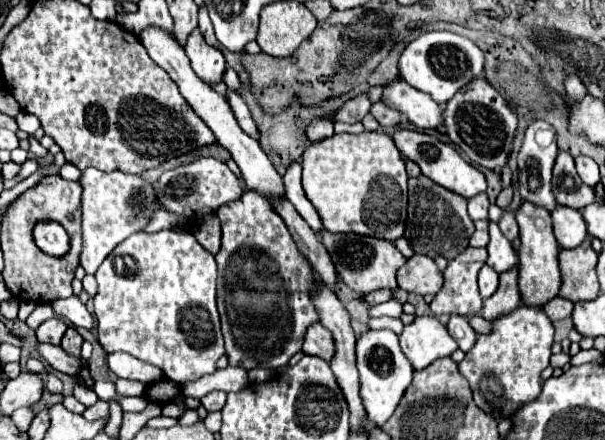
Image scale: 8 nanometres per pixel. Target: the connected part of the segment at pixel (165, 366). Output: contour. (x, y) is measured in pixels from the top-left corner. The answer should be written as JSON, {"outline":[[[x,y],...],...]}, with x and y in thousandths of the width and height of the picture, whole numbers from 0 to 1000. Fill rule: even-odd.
{"outline":[[[221,530],[172,589],[159,639],[159,748],[175,802],[215,802],[264,834],[274,861],[294,875],[357,843],[357,820],[370,807],[357,707],[357,593],[317,530]]]}

